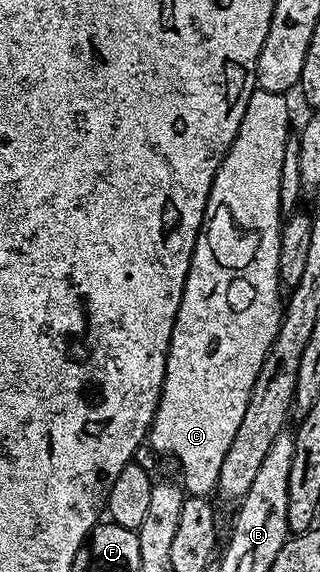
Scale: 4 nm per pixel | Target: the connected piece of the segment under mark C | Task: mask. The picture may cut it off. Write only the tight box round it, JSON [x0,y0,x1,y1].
[146,88,290,496]

